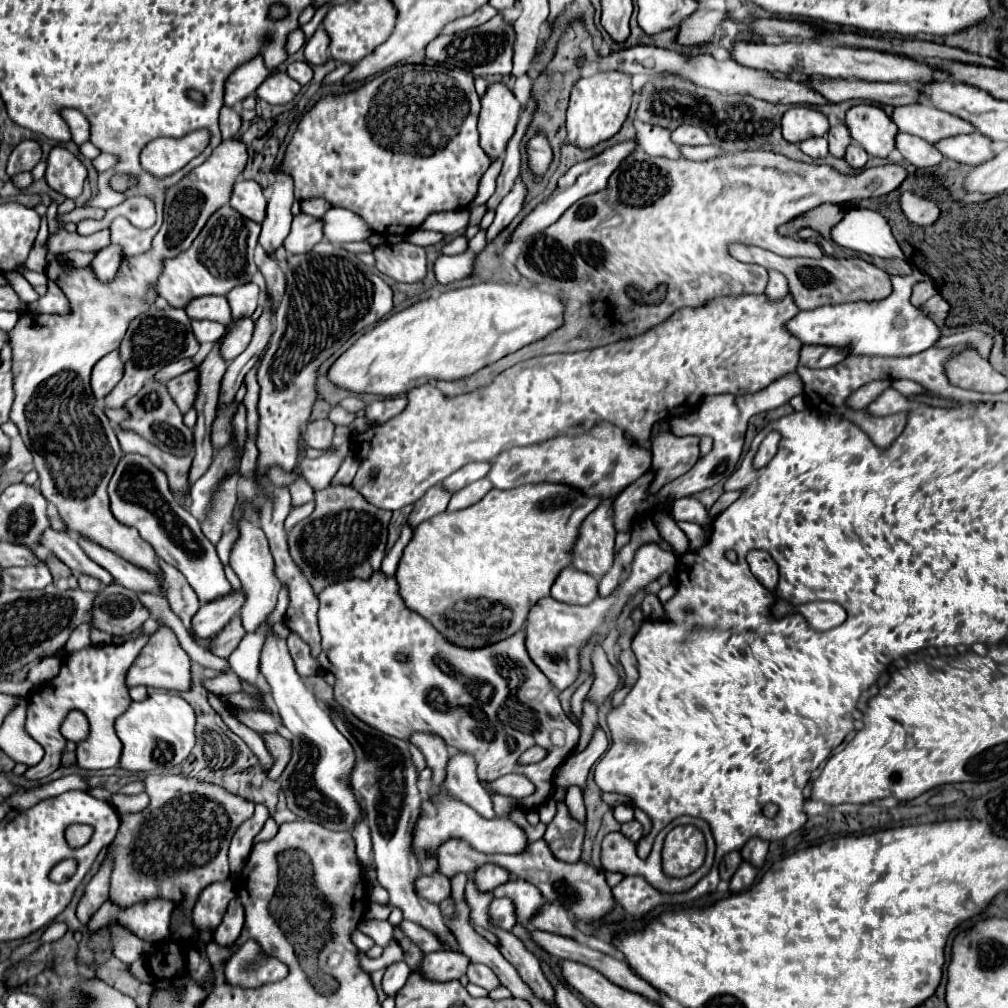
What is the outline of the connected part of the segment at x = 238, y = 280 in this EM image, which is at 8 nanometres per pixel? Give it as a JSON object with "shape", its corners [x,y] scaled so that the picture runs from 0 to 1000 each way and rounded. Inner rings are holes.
{"shape":[[[227,202],[217,206],[207,216],[191,244],[186,250],[180,250],[176,256],[164,260],[162,272],[156,280],[156,292],[164,296],[172,306],[182,306],[191,296],[205,292],[223,294],[231,286],[249,280],[255,270],[251,250],[257,230],[259,224],[255,220],[235,212],[235,208],[231,208]]]}

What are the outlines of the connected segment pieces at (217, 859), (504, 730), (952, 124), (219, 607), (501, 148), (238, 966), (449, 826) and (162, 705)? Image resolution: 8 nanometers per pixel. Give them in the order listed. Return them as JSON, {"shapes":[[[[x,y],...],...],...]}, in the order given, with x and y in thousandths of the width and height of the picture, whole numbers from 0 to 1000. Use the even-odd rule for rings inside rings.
{"shapes":[[[[152,768],[144,772],[144,786],[148,788],[150,796],[142,806],[136,808],[122,808],[120,821],[112,833],[114,841],[114,861],[110,867],[110,885],[108,891],[118,899],[130,899],[138,893],[146,891],[166,891],[174,895],[176,901],[184,907],[184,917],[176,921],[170,931],[176,935],[184,935],[191,929],[189,921],[189,901],[193,899],[201,881],[211,875],[225,873],[227,869],[227,835],[237,821],[239,815],[251,810],[251,796],[223,784],[215,782],[213,778],[203,778],[201,774],[186,774],[184,770],[168,770],[168,768]]],[[[378,565],[370,567],[370,571],[366,575],[336,575],[336,579],[326,579],[326,583],[320,583],[316,587],[316,597],[318,597],[318,603],[316,603],[316,623],[318,623],[318,633],[320,633],[320,647],[322,651],[326,653],[326,667],[332,669],[334,673],[334,679],[332,679],[332,694],[334,698],[338,698],[340,702],[344,702],[346,706],[350,706],[354,712],[358,712],[360,716],[368,718],[370,722],[374,722],[376,726],[380,728],[386,728],[386,730],[392,730],[392,732],[406,732],[408,726],[416,724],[416,726],[432,726],[436,730],[439,730],[439,734],[445,738],[445,740],[451,740],[453,744],[463,744],[471,750],[473,754],[473,770],[475,774],[479,776],[487,776],[487,774],[493,774],[495,770],[499,768],[505,768],[505,766],[513,766],[513,768],[521,768],[529,778],[537,778],[541,776],[541,780],[531,780],[531,786],[527,790],[521,790],[521,792],[507,792],[507,790],[499,790],[499,788],[487,788],[487,794],[489,794],[489,800],[491,800],[491,808],[493,810],[505,810],[509,804],[519,804],[519,806],[525,806],[529,802],[535,800],[536,814],[545,817],[550,812],[553,800],[552,797],[542,797],[541,794],[547,790],[547,784],[549,784],[549,768],[553,764],[553,760],[557,756],[561,756],[563,748],[566,748],[574,736],[574,721],[570,719],[565,712],[561,708],[554,693],[554,686],[547,681],[547,677],[543,675],[543,671],[529,659],[529,655],[525,655],[525,647],[521,647],[521,625],[515,625],[511,627],[509,631],[501,633],[501,635],[495,635],[493,639],[485,639],[481,643],[453,643],[453,639],[445,639],[445,635],[441,635],[441,631],[438,631],[438,627],[434,627],[434,623],[430,623],[420,611],[414,611],[414,607],[410,607],[408,603],[402,603],[400,595],[398,595],[398,589],[394,587],[394,575],[392,571],[384,571],[380,569]],[[400,649],[402,655],[394,655],[394,651]],[[527,740],[537,740],[543,744],[543,750],[535,756],[529,756],[529,758],[515,758],[515,750],[519,748],[519,744],[527,742]]],[[[902,103],[890,105],[886,109],[886,121],[890,123],[892,131],[908,133],[924,143],[930,143],[936,137],[963,133],[967,127],[955,117],[949,117],[941,111],[926,107],[926,103]]],[[[229,585],[227,589],[219,591],[219,595],[209,595],[207,599],[201,599],[197,607],[191,613],[191,625],[197,633],[207,633],[237,609],[237,605],[243,599],[243,587],[241,585]]],[[[485,83],[477,97],[475,113],[475,141],[487,161],[501,151],[501,143],[507,139],[517,103],[501,83]]],[[[245,933],[229,948],[223,962],[223,974],[239,980],[259,980],[267,974],[277,974],[287,966],[281,954],[265,950],[255,935]]],[[[432,790],[430,798],[436,808],[432,812],[424,812],[420,808],[410,825],[410,829],[412,829],[410,839],[414,843],[414,849],[418,849],[418,845],[434,845],[436,837],[441,835],[443,831],[459,831],[471,843],[481,845],[481,847],[517,847],[517,845],[521,845],[521,841],[525,841],[521,823],[505,812],[481,813],[479,810],[469,806],[469,802],[465,802],[463,798],[459,798],[455,794],[449,794],[447,790]]],[[[154,687],[140,696],[130,696],[126,706],[114,714],[114,726],[122,736],[118,760],[130,766],[150,766],[158,760],[176,760],[189,748],[193,740],[193,708],[178,688]]]]}

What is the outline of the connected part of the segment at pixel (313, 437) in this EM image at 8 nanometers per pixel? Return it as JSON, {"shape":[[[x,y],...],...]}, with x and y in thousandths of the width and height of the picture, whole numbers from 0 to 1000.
{"shape":[[[313,417],[305,421],[301,435],[309,444],[324,444],[324,429],[330,429],[330,425],[326,417]]]}

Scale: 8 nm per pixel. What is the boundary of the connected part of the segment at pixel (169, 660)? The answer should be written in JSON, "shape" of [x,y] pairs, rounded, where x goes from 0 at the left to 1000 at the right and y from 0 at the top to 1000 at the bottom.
{"shape":[[[160,621],[146,637],[146,641],[140,645],[136,655],[132,657],[132,663],[128,663],[126,669],[126,681],[148,681],[148,683],[158,683],[158,685],[172,685],[172,687],[184,687],[189,683],[189,655],[186,647],[178,641],[174,629],[166,623]]]}

